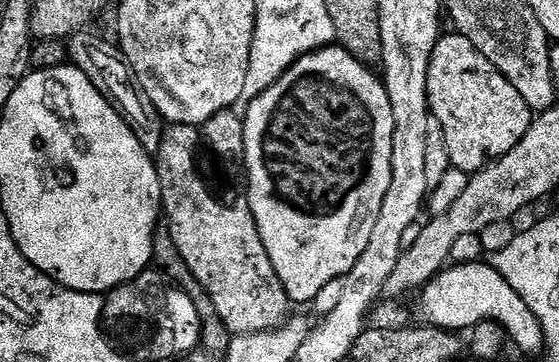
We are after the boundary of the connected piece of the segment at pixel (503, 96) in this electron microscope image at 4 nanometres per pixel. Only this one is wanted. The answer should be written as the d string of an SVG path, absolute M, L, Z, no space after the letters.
M458 32L444 33L440 37L435 50L431 53L429 64L429 80L427 81L427 104L431 117L437 119L445 132L445 144L449 148L449 160L452 167L460 169L469 175L482 170L488 162L505 156L529 132L533 111L529 104L509 84L509 80L494 66L471 41Z

